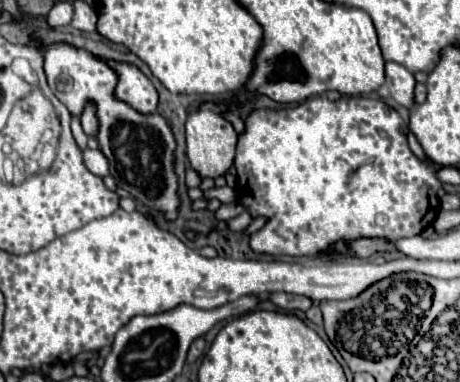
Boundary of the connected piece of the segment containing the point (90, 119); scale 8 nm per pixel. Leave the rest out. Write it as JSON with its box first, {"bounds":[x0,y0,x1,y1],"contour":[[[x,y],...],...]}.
{"bounds":[80,102,98,136],"contour":[[[94,102],[86,104],[86,110],[82,112],[80,122],[88,136],[98,136],[98,114],[94,114]]]}

